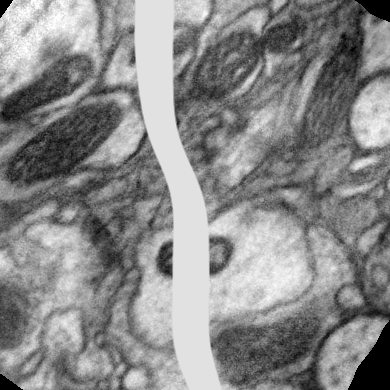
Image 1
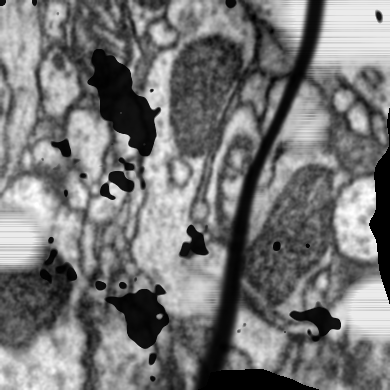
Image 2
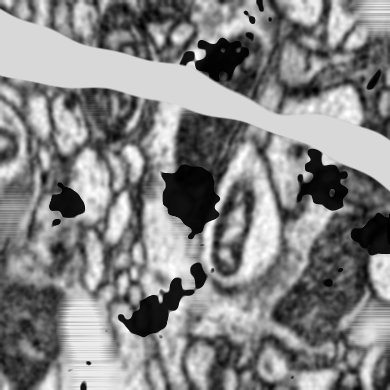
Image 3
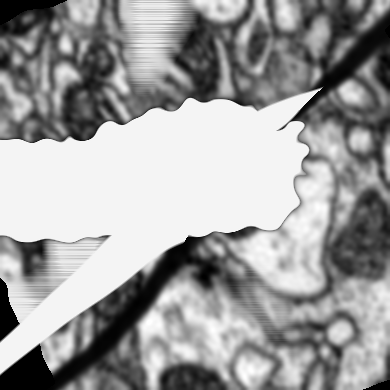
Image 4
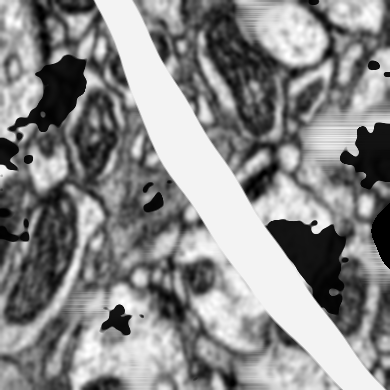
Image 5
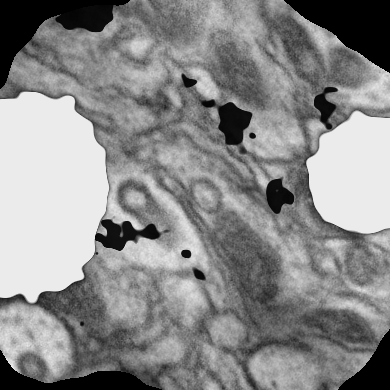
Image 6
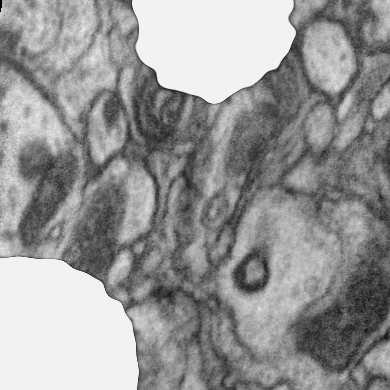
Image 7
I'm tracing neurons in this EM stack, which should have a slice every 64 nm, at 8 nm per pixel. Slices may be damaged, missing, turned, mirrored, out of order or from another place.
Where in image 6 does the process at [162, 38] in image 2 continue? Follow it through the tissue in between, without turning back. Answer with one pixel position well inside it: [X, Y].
[326, 264]

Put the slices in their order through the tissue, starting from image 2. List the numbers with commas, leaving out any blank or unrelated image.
2, 3, 6, 7, 1, 4, 5

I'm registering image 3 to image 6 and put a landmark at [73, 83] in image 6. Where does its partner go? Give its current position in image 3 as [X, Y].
[170, 368]

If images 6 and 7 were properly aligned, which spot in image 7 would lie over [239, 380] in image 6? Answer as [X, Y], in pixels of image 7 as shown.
[355, 89]

